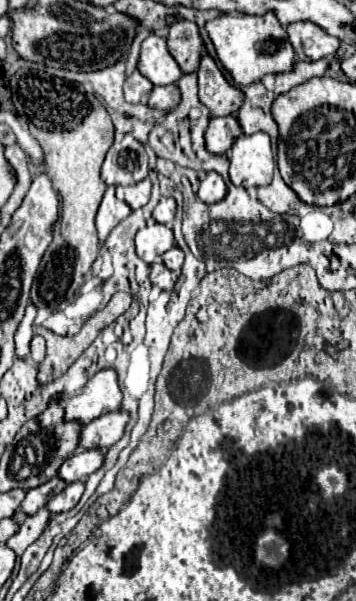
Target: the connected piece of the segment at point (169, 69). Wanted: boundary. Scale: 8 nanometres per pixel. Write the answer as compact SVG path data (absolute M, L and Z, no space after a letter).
M150 34L142 42L140 50L140 60L138 60L138 70L154 84L154 86L164 86L164 84L176 84L182 74L176 64L176 60L170 56L166 48L166 38Z

